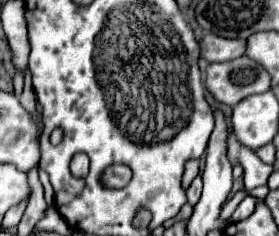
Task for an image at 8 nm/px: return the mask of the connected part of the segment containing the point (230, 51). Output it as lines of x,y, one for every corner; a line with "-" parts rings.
206,35
202,39
202,57
208,63
222,63
242,57
246,51
246,39
224,39
218,35

